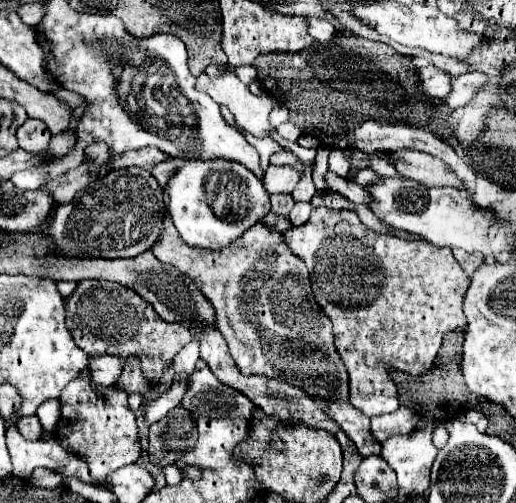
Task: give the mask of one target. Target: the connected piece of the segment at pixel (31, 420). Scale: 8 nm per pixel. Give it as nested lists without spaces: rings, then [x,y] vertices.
[[[36,415],[22,417],[22,419],[18,420],[16,426],[22,433],[22,437],[28,439],[28,441],[36,441],[40,437],[40,431],[42,431],[42,425],[40,425]]]

